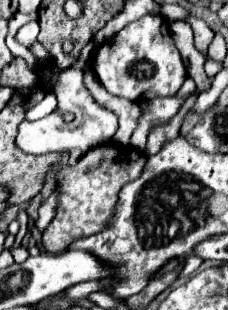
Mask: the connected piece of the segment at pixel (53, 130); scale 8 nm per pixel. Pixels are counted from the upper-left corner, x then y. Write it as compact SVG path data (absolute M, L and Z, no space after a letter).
M70 68L70 70L62 72L54 88L60 90L56 110L72 112L76 118L74 118L74 122L66 124L64 120L60 120L58 112L52 112L50 116L44 116L44 118L40 118L36 122L22 122L18 138L16 138L16 146L20 146L24 152L28 152L28 154L44 154L48 150L72 150L72 148L92 150L102 140L110 140L116 134L118 116L94 102L92 94L84 86L84 70Z

